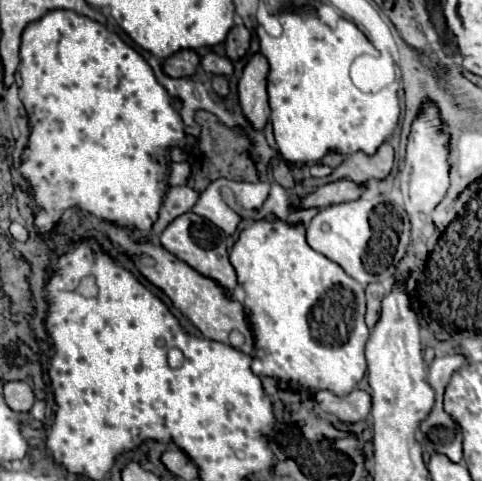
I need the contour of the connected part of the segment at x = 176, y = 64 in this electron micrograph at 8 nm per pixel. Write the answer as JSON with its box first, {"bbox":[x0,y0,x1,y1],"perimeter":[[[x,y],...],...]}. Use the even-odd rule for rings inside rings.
{"bbox":[163,50,197,78],"perimeter":[[[181,50],[163,60],[163,70],[165,74],[173,78],[183,78],[183,76],[193,76],[197,70],[197,52],[195,50]]]}

